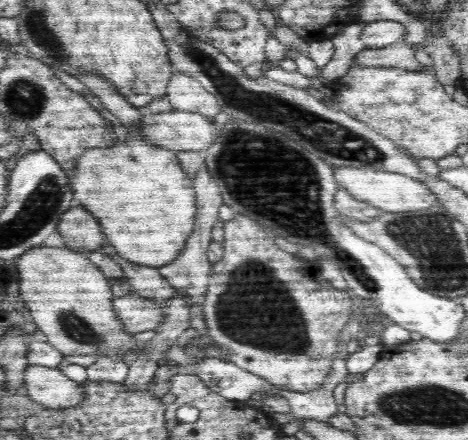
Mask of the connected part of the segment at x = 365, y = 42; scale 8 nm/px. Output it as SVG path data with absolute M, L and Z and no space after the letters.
M376 20L363 24L362 34L359 36L361 45L372 48L384 48L400 42L405 30L399 22L390 20Z

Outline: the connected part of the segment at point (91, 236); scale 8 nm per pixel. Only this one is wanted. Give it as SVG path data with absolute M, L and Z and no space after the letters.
M80 206L70 208L62 214L57 231L62 235L65 246L73 251L92 252L100 250L105 243L100 223Z

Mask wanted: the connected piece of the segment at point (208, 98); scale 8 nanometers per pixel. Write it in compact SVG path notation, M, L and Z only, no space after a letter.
M175 71L166 89L166 97L173 110L194 112L212 119L220 114L221 108L216 97L190 76Z

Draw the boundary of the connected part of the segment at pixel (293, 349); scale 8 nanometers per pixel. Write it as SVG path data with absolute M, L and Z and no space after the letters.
M243 214L224 222L224 252L210 273L208 292L203 300L203 322L210 342L219 348L224 360L284 390L310 392L321 387L333 365L339 338L354 312L353 298L350 291L328 288L330 284L316 274L314 262L300 262L280 249L274 243L278 234L268 233L260 223Z

